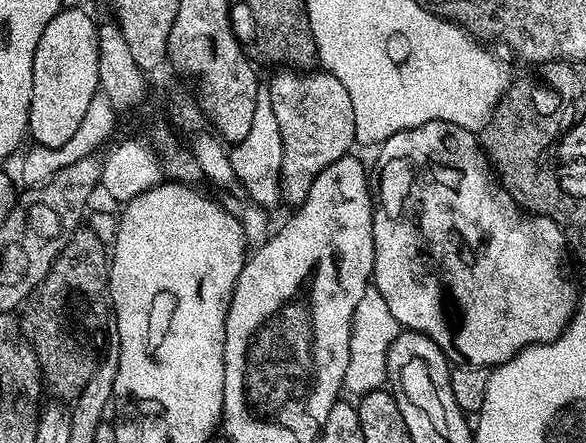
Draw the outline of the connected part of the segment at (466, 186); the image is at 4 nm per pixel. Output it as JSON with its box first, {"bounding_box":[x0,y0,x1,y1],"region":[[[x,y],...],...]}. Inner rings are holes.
{"bounding_box":[372,119,570,369],"region":[[[435,119],[426,121],[424,125],[418,125],[414,129],[394,133],[394,137],[379,144],[378,151],[380,151],[380,191],[378,187],[374,195],[372,212],[374,233],[372,279],[378,293],[386,297],[386,305],[390,305],[390,313],[395,317],[397,324],[404,329],[431,335],[433,339],[443,341],[449,348],[452,346],[461,355],[459,358],[463,362],[489,369],[495,369],[501,363],[510,361],[524,347],[532,347],[535,343],[549,343],[557,339],[568,326],[566,317],[570,306],[568,279],[562,278],[565,275],[563,272],[569,266],[564,259],[564,255],[566,257],[564,231],[554,221],[541,215],[533,215],[512,200],[510,193],[496,178],[479,138],[458,125]]]}

